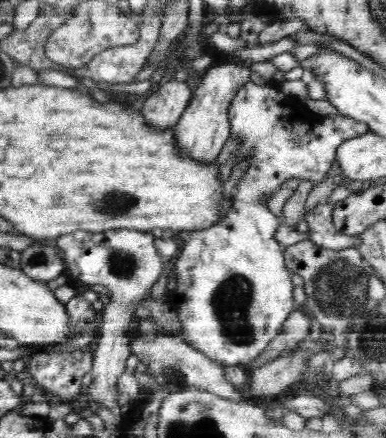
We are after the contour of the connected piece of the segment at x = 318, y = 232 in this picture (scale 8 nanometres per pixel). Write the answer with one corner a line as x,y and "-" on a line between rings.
316,204
305,214
305,221
309,224
310,230
307,240
317,246
326,249
340,249
345,247
357,247
355,236
345,236
334,229
332,221
333,206

